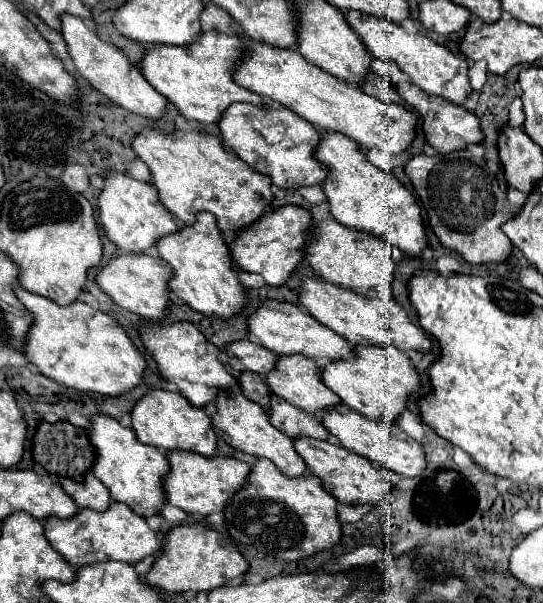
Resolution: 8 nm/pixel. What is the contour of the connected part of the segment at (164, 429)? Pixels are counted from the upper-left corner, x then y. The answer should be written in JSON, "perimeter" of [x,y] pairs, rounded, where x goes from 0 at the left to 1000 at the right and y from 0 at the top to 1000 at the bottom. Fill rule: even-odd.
{"perimeter":[[[278,645],[271,648],[245,675],[245,715],[256,731],[271,738],[285,738],[293,745],[333,745],[333,748],[355,748],[378,758],[389,758],[396,751],[400,721],[389,711],[389,692],[374,682],[355,675],[341,658],[330,652],[300,648],[300,645]]]}

